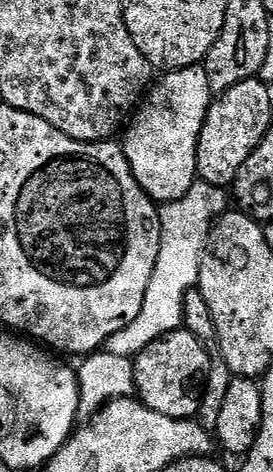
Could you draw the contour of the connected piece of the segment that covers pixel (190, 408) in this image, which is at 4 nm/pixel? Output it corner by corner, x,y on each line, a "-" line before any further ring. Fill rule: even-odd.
185,328
149,343
149,347
145,347
133,361
138,400
161,415
169,415
169,419
194,418
199,412
211,359
208,346

